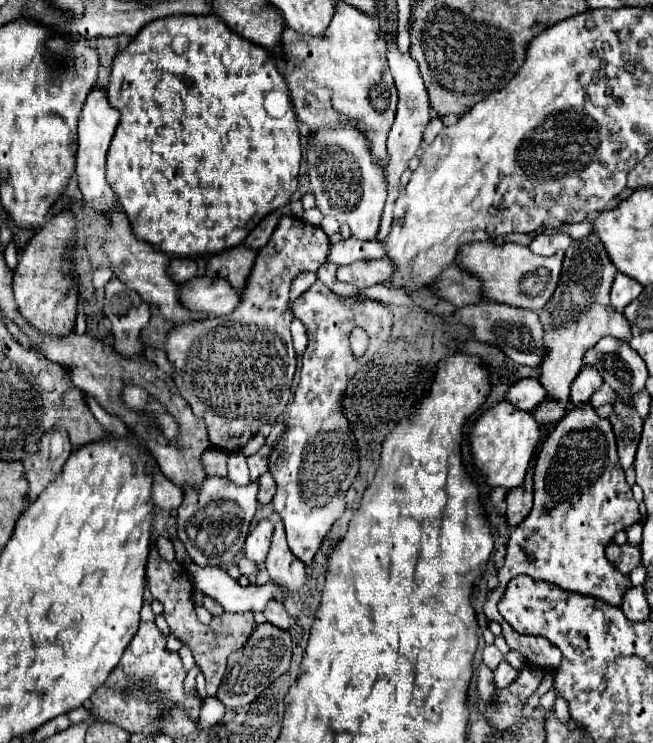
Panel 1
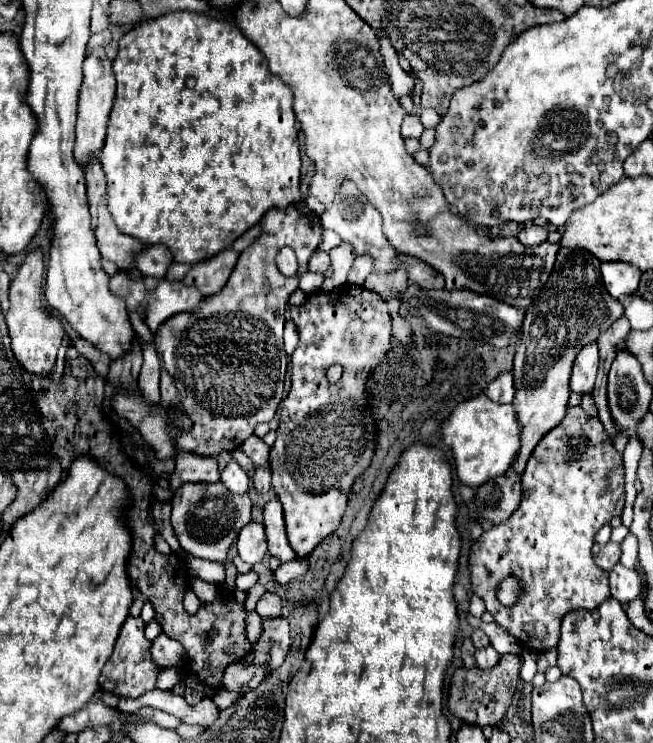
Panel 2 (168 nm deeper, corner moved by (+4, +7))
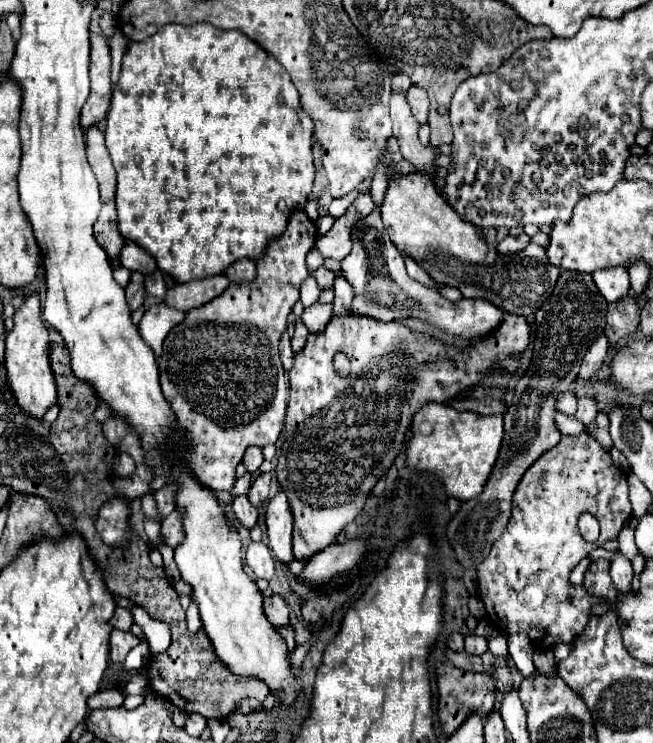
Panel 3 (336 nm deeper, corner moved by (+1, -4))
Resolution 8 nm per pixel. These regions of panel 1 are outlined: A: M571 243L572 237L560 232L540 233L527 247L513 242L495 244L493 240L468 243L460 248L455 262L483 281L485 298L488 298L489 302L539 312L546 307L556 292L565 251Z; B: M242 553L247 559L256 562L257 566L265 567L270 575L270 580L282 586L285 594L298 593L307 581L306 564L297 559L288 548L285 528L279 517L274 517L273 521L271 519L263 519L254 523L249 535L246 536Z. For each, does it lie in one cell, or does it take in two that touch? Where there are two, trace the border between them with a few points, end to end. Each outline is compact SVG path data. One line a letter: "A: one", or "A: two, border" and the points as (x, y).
A: two, border (529, 246), (535, 253), (543, 255), (553, 254), (557, 250), (564, 252)
B: two, border (273, 521), (274, 528), (263, 565)

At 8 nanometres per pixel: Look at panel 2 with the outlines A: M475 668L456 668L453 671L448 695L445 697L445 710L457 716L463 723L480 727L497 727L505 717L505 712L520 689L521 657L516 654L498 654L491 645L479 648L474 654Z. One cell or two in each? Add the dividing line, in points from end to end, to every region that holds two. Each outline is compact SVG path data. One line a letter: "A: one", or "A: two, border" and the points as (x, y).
A: two, border (500, 654), (499, 660), (490, 667), (476, 667)

